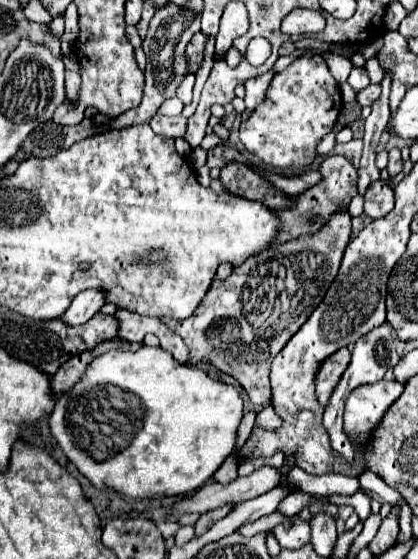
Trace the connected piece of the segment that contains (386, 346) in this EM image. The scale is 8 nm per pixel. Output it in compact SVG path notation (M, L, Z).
M387 321L357 339L353 355L351 355L351 363L347 365L345 373L341 375L339 385L333 389L333 393L329 397L329 403L327 403L327 409L325 409L325 417L323 417L323 425L331 435L331 447L341 457L345 457L347 461L351 461L353 449L351 449L351 443L347 441L347 435L343 433L343 403L345 403L347 395L351 393L351 389L355 389L359 385L365 385L365 383L377 383L379 379L383 379L387 369L397 365L397 361L399 361L399 355L395 351L395 337L393 337L393 329L391 329L391 325L387 325Z

